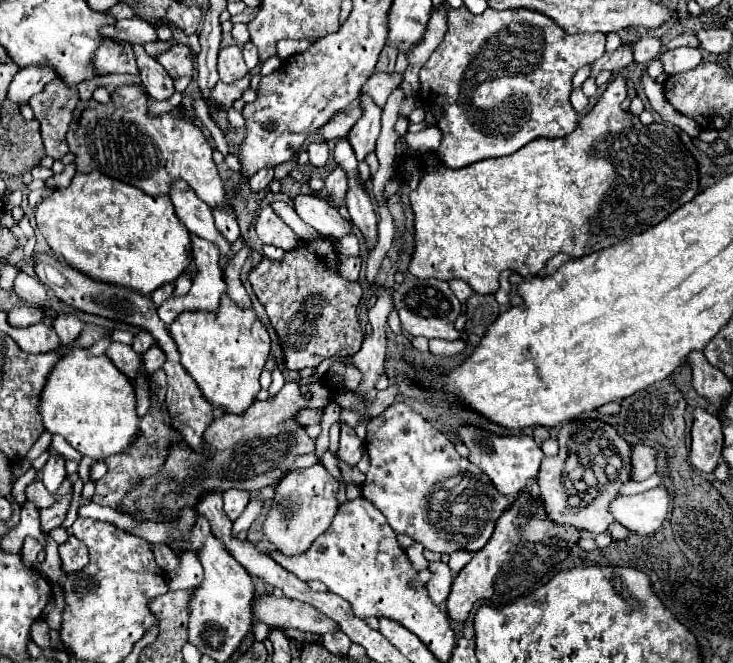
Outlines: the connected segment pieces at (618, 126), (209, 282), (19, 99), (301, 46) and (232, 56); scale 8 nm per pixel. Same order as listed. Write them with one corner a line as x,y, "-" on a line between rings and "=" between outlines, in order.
616,76
606,92
600,96
600,100
596,102
594,110
590,110
578,124
578,130
574,130
572,134
568,134
566,138
538,138
526,146
522,146
522,150
514,152
512,156
502,156
502,158
492,158
492,160
482,160
476,162
472,166
460,168
460,170
450,170
450,168
440,168
432,174
426,174
418,188
414,192
410,192
410,202
414,208
414,226
416,226
416,252
414,258
410,262
410,274
418,276
418,278
438,278
438,280
452,280
452,278
460,278
466,280
474,292
478,294
494,294
500,288
500,274
504,270
510,272
518,272
522,276
536,276
538,270
544,268
544,264
558,252
564,252
568,256
580,258
586,254
592,254
596,250
604,250
610,248
634,234
644,232
650,226
656,226
658,222
662,222
664,218
668,218
672,212
676,212
682,204
694,200
694,196
700,192
700,174
698,174
698,162
692,156
692,152
682,144
676,128
672,124
650,124
644,126
640,122
638,116
626,112
620,108
620,104
628,98
628,84
626,78
=
192,236
192,254
194,254
194,262
196,262
198,272
196,272
196,276
194,276
194,280
192,280
190,292
184,294
184,296
172,296
172,298
168,298
168,300
157,309
160,320
162,320
166,326
170,326
170,324
174,322
174,318
178,318
178,314
182,314
184,310
190,310
190,312
196,312
196,310
214,312
214,310
218,310
222,294
226,294
226,290
228,290
228,284
226,284
226,280
224,280
224,272
222,272
220,262
218,262
218,260
220,260
220,254
218,254
218,250
214,248
214,244
212,244
212,242
206,242
206,240
198,238
198,236
=
40,66
22,68
14,76
14,80
12,80
10,88
8,88
8,100
14,102
16,106
24,106
24,104
28,104
28,100
34,94
42,92
42,88
48,82
52,82
54,78
56,78
56,74
54,74
52,68
40,68
=
284,40
284,42
278,42
278,58
288,58
296,52
304,52
306,48
310,46
310,42
292,42
292,40
=
224,46
218,54
218,74
220,80
230,84
236,82
240,78
244,78
248,72
244,58
242,58
242,50
238,46

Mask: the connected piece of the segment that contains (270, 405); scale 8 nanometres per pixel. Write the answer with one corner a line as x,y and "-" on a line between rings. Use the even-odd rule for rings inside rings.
286,382
272,400
254,402
246,414
224,414
216,418
206,430
206,442
212,458
206,454
196,454
182,444
172,446
164,464
164,472
148,478
142,488
130,490
130,494
126,494
122,500
120,510
134,516
136,522
162,522
166,508
176,512
182,506
194,506
206,492
226,492
230,488
260,490
270,484
278,486
280,478
288,472
298,456
316,450
316,442
308,436
306,428
296,422
298,412
308,408
308,402
310,396
304,396
298,382
-
136,510
142,512
140,518
136,516

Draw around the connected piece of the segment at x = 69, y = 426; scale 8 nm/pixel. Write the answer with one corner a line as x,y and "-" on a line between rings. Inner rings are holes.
72,350
54,366
50,380
46,382
46,388
42,392
40,414
44,420
44,428
50,434
64,436
72,448
76,448
84,456
90,456
92,460
104,462
114,454
122,454
138,440
140,434
140,416
136,414
134,384
106,356
92,356
88,350

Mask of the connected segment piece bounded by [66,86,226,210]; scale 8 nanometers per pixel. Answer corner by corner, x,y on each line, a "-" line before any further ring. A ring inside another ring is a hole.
120,86
112,94
112,102
108,106
102,106
94,100
90,102
78,102
74,110
74,120
70,124
70,130
66,134
66,142
72,154
76,154
76,168
80,172
92,172
100,170
106,176
112,176
116,180
122,180
126,184
132,184
140,190
144,190
150,196
158,194
170,194
170,182
186,180
190,188
212,208
226,208
226,188
218,174
218,168
212,160
212,148
202,134
202,130
186,116
186,118
174,118
170,112
160,114
156,118
146,114
148,110
148,98
144,96
142,88
138,86

